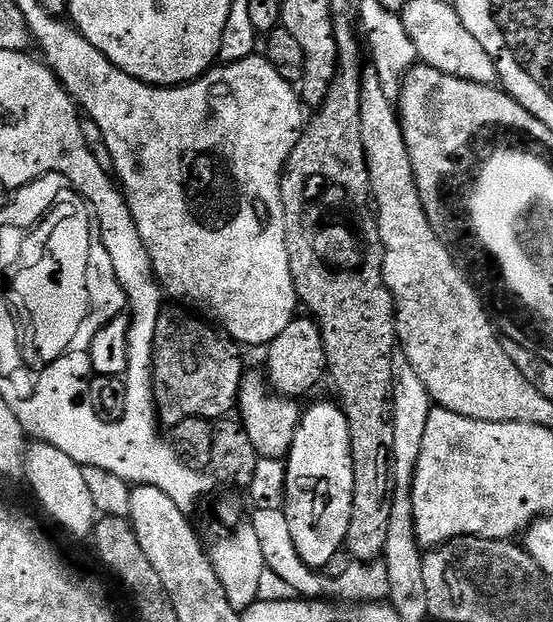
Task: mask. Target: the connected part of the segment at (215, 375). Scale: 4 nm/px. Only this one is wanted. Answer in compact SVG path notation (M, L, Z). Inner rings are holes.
M167 308L156 323L154 336L154 399L156 416L163 426L173 427L184 419L202 417L211 423L229 418L238 404L238 392L242 386L244 368L242 353L238 342L219 331L213 324L207 323L193 312L185 313L185 308Z

